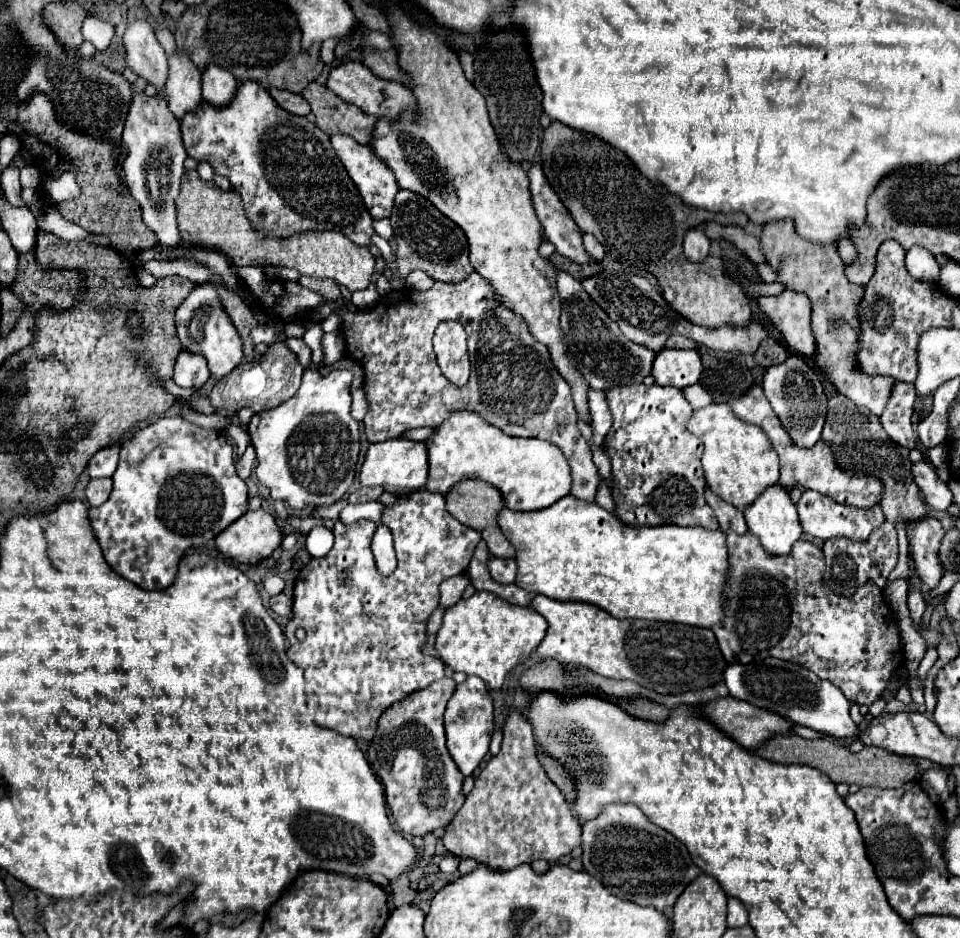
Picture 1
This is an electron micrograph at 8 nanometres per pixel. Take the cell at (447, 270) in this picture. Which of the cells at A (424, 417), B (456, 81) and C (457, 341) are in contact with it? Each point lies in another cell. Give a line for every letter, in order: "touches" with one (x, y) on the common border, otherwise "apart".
A: touches (454, 282)
B: touches (451, 221)
C: apart

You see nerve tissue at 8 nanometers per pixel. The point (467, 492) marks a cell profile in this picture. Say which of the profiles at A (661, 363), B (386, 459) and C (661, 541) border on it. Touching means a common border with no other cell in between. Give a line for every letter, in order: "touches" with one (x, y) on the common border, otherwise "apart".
A: apart
B: apart
C: touches (503, 532)

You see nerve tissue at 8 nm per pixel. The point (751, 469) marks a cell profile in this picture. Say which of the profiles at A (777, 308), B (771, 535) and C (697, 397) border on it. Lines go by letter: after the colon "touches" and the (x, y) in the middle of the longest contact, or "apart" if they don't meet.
A: apart
B: touches (760, 493)
C: touches (703, 406)

